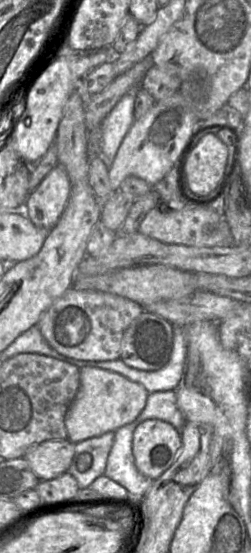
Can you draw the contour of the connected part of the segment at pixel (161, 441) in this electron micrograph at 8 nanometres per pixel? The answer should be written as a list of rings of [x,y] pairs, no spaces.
[[[159,419],[145,420],[133,433],[135,465],[142,474],[156,480],[174,463],[181,446],[180,432],[171,424]]]

